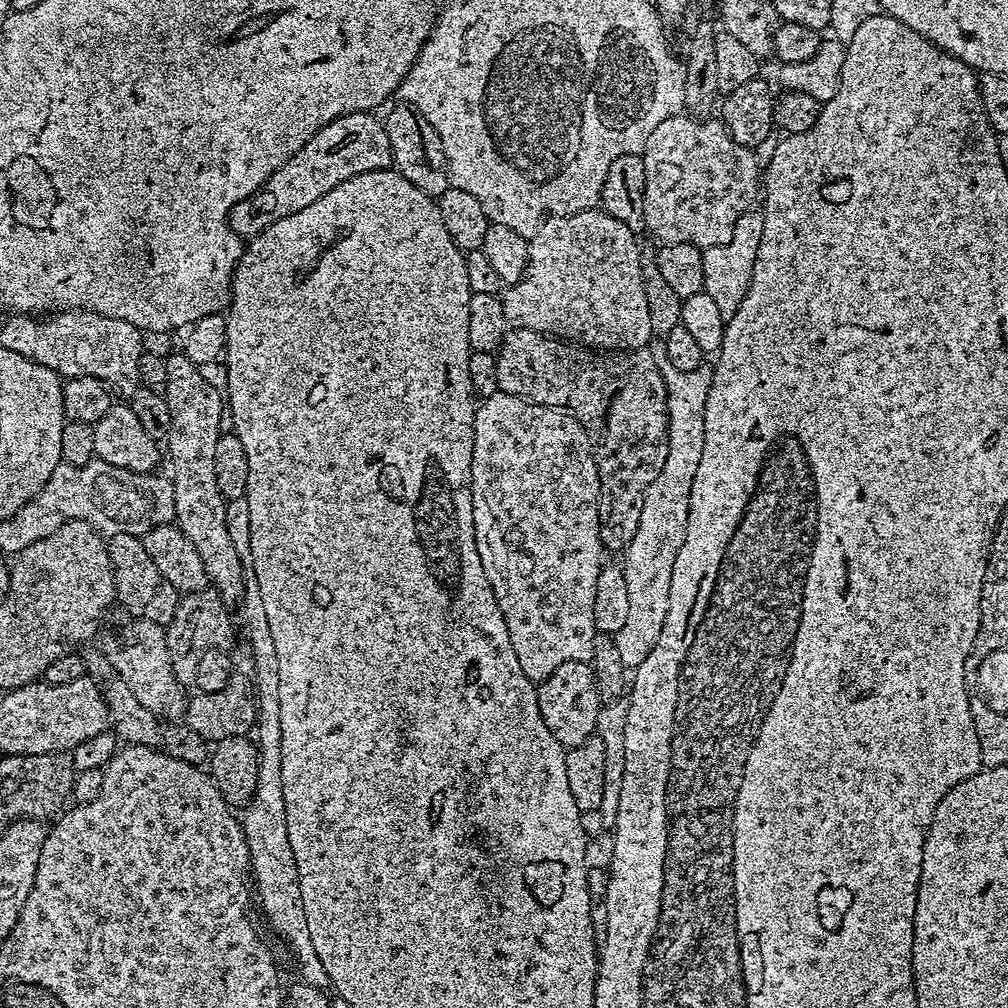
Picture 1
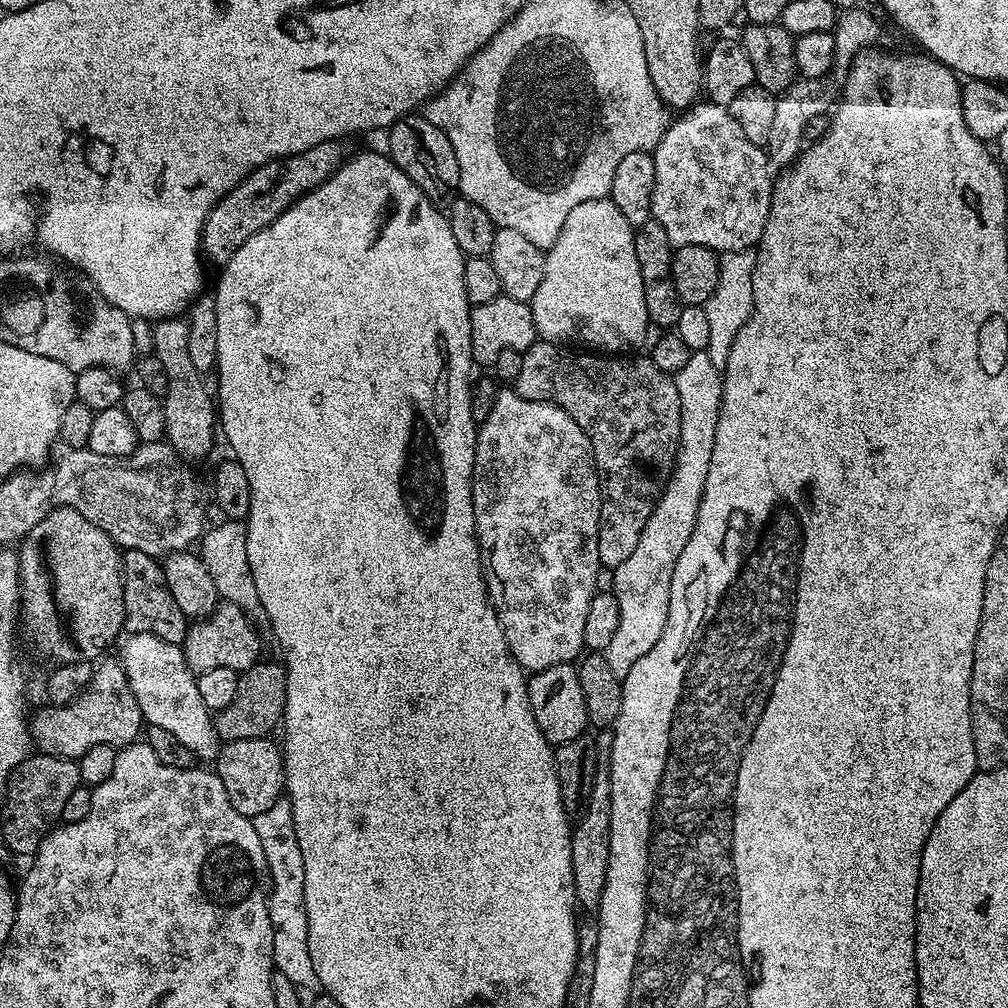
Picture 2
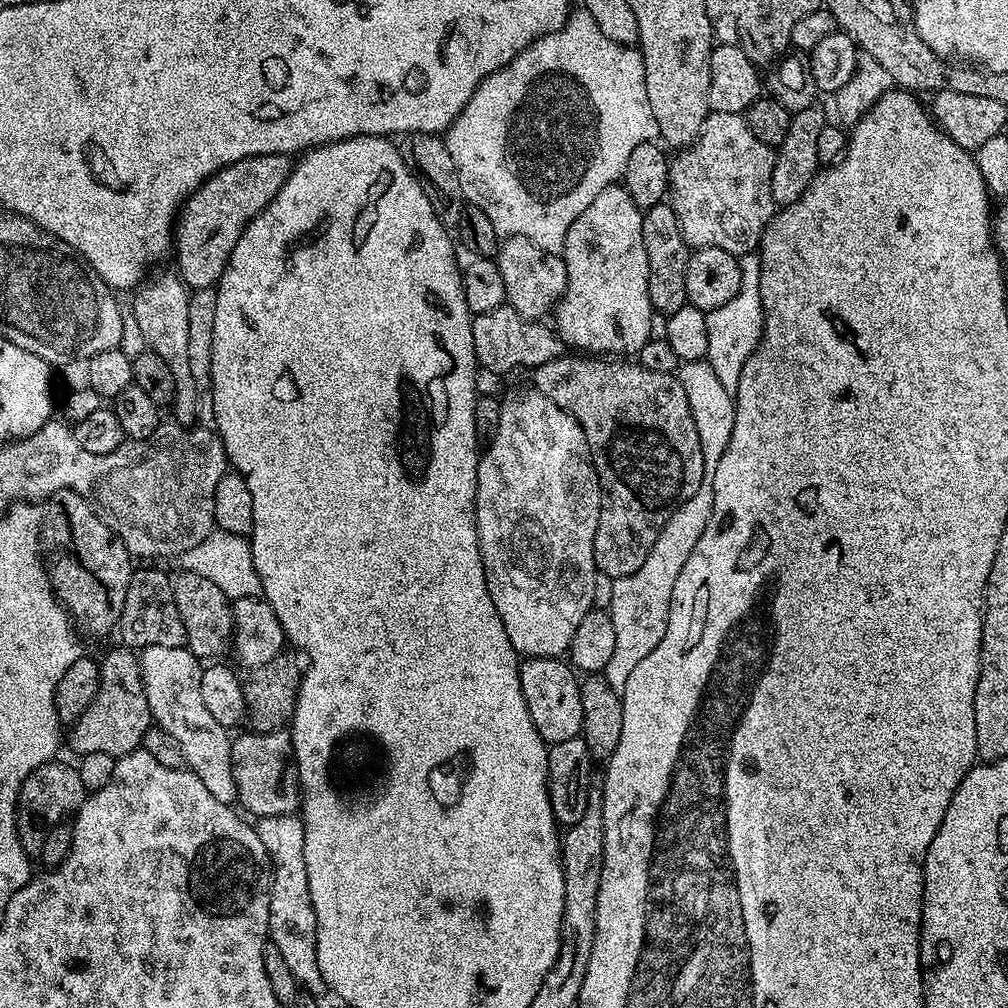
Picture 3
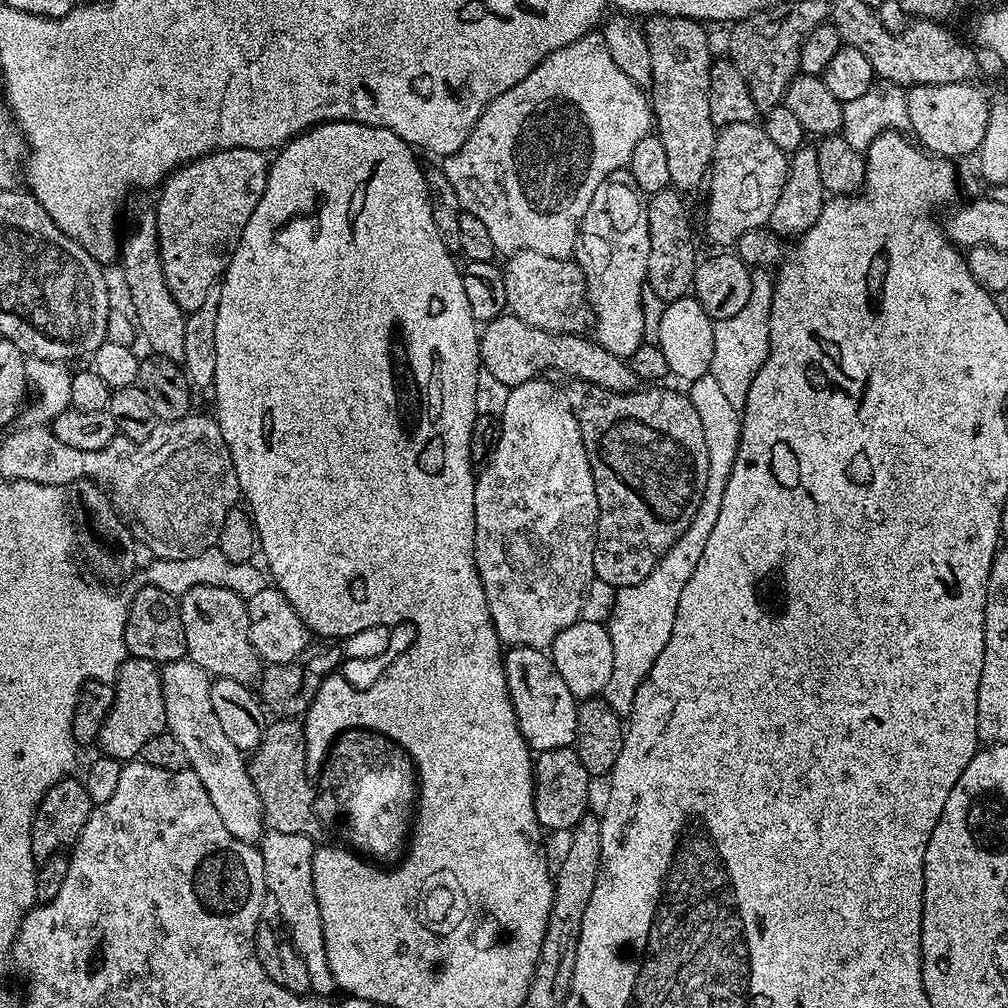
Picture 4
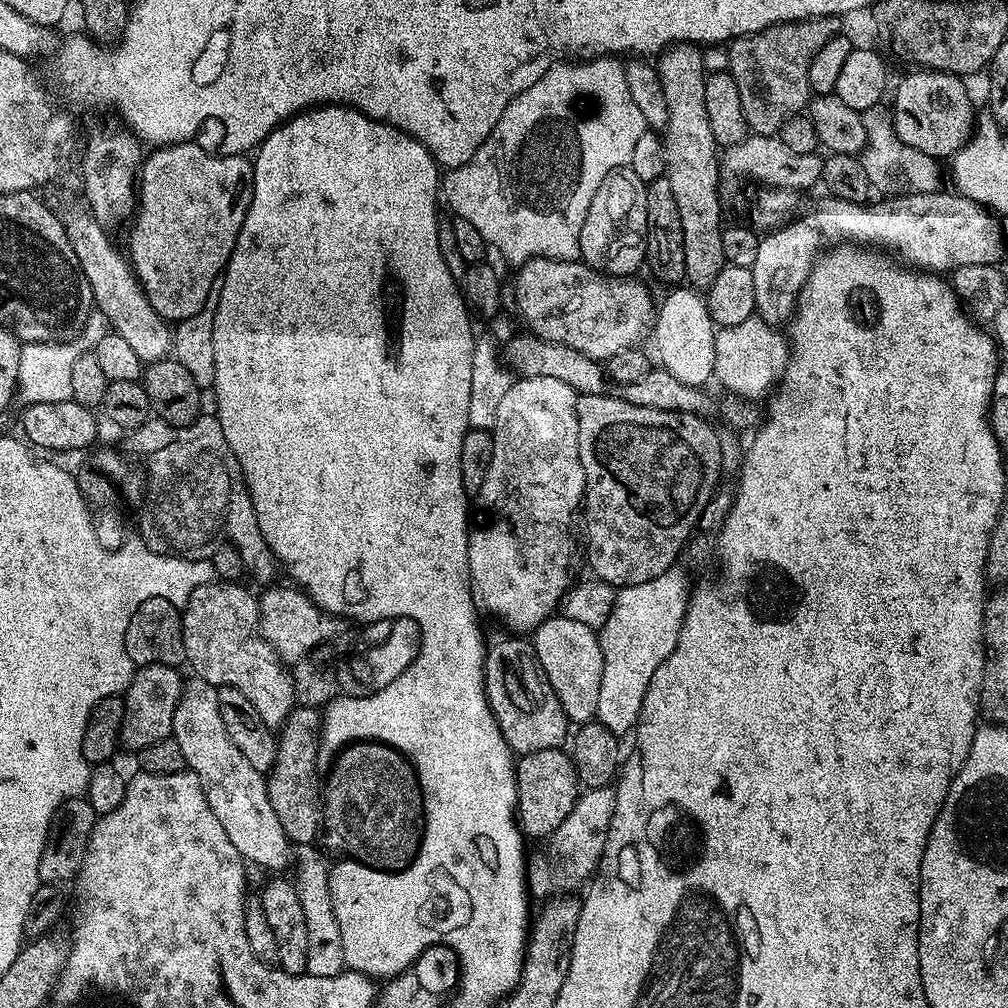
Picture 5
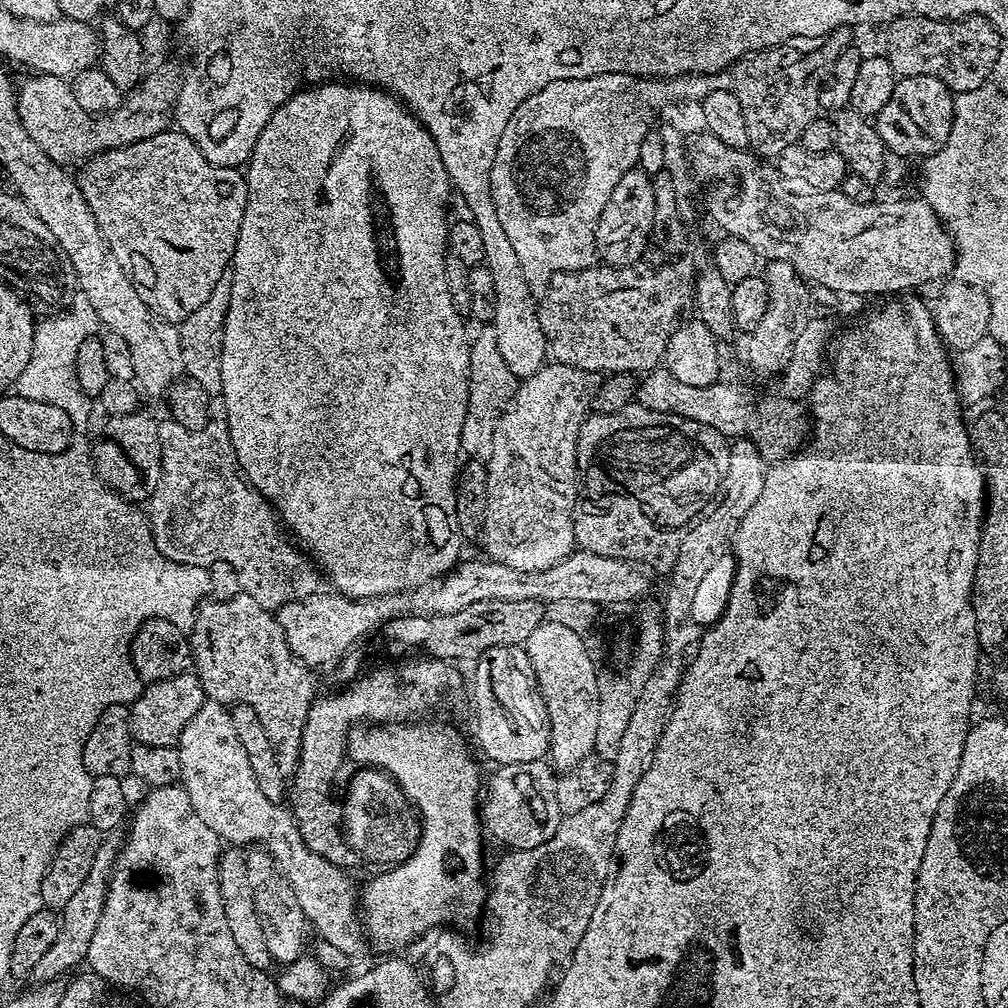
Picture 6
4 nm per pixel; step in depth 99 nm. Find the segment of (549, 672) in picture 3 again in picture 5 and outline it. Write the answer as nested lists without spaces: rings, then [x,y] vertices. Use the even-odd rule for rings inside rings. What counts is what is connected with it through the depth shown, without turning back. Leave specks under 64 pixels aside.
[[[512,638],[516,640],[500,640],[496,645],[487,649],[484,658],[484,692],[488,695],[488,704],[492,707],[494,718],[500,727],[500,733],[504,735],[504,741],[513,753],[523,754],[537,752],[538,750],[550,750],[560,748],[563,745],[564,735],[570,729],[568,716],[560,709],[558,698],[546,678],[546,674],[536,661],[536,654],[531,643],[527,639]]]

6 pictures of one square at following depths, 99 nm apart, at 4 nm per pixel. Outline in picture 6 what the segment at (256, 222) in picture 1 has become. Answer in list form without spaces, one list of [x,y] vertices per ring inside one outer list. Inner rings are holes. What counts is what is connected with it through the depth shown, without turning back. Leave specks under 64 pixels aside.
[[[167,130],[152,138],[146,138],[145,141],[126,145],[124,148],[101,151],[99,154],[93,155],[83,165],[83,168],[84,173],[78,176],[81,192],[97,216],[97,222],[112,244],[113,251],[123,257],[136,288],[142,294],[142,302],[146,302],[146,306],[150,306],[150,310],[154,314],[158,314],[163,320],[169,320],[172,324],[179,325],[180,321],[190,318],[190,314],[194,314],[194,310],[198,310],[198,306],[202,306],[202,302],[206,302],[206,298],[210,298],[214,286],[218,286],[218,278],[222,278],[229,271],[232,255],[238,246],[242,218],[246,214],[248,181],[245,173],[239,167],[227,168],[216,163],[206,155],[205,149],[192,137],[187,136],[183,130],[176,130],[176,132]]]

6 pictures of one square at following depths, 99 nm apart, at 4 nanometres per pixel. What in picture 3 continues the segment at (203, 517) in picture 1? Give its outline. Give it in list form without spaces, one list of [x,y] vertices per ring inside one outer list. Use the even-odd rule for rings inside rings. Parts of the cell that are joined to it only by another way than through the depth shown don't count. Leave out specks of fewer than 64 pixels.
[[[175,271],[164,272],[153,284],[147,284],[145,283],[135,293],[137,296],[132,300],[130,320],[131,323],[132,320],[136,323],[137,330],[144,335],[144,340],[148,343],[145,344],[147,351],[158,354],[158,357],[162,358],[170,368],[176,387],[174,403],[170,409],[176,415],[177,425],[188,426],[195,421],[192,419],[196,416],[196,388],[198,388],[194,374],[190,374],[189,338],[187,336],[190,292]]]

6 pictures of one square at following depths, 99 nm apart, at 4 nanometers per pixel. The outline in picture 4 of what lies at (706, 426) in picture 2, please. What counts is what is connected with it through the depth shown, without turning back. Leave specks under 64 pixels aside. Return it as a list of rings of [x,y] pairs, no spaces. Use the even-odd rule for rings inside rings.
[[[711,374],[691,381],[687,385],[686,395],[694,410],[698,410],[698,418],[702,418],[702,434],[706,434],[706,490],[702,490],[702,502],[698,502],[692,524],[666,550],[654,570],[650,570],[642,582],[621,588],[615,593],[612,624],[607,625],[610,642],[614,642],[614,670],[610,674],[610,682],[606,682],[602,697],[621,718],[627,718],[632,713],[638,686],[644,681],[650,666],[654,666],[658,654],[662,654],[662,646],[666,646],[672,637],[678,598],[682,598],[682,590],[690,574],[694,574],[694,566],[698,558],[702,558],[702,550],[706,550],[710,530],[714,530],[714,522],[718,522],[718,510],[722,510],[722,494],[726,492],[726,482],[740,441],[741,409],[735,408],[725,398]]]

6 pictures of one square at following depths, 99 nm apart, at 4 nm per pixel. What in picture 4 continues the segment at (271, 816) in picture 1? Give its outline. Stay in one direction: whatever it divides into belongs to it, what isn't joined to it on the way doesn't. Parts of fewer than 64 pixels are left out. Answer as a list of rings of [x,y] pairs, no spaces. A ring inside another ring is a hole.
[[[268,828],[261,835],[258,847],[262,854],[262,866],[264,867],[264,886],[269,897],[276,899],[276,908],[280,911],[280,916],[284,919],[284,924],[288,927],[287,939],[292,944],[294,950],[302,956],[306,962],[307,973],[310,974],[311,991],[317,997],[325,998],[331,992],[337,991],[334,982],[334,974],[330,974],[330,966],[326,958],[326,938],[322,934],[322,914],[318,910],[318,898],[314,894],[314,854],[318,844],[314,842],[312,836],[306,834],[282,834],[282,830]]]

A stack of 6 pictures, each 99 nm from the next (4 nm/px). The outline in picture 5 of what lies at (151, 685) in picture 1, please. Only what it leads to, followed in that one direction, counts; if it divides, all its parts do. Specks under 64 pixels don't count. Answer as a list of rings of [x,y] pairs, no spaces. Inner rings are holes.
[[[192,678],[185,683],[184,693],[180,695],[178,702],[178,710],[174,712],[174,726],[172,727],[172,736],[178,742],[178,746],[182,746],[182,754],[184,755],[185,765],[204,783],[204,793],[210,802],[210,810],[214,810],[214,818],[218,818],[218,822],[222,822],[222,830],[226,830],[226,838],[230,838],[230,842],[234,842],[234,850],[238,850],[238,854],[243,856],[249,865],[261,864],[264,868],[284,868],[294,856],[294,848],[290,843],[288,835],[282,830],[282,822],[278,822],[278,814],[274,814],[274,806],[270,806],[270,798],[268,797],[268,786],[265,777],[258,770],[254,770],[254,766],[250,766],[250,762],[246,762],[246,758],[242,758],[242,750],[238,750],[238,746],[234,746],[234,742],[230,742],[230,734],[226,734],[226,722],[222,722],[222,714],[220,713],[220,703],[218,702],[218,689],[215,684],[208,684],[205,680]]]

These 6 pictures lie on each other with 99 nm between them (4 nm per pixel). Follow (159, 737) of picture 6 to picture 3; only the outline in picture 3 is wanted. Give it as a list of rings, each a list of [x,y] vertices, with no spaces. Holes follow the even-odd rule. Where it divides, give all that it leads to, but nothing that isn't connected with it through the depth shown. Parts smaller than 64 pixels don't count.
[[[127,646],[112,648],[100,664],[100,685],[94,702],[82,714],[82,718],[71,725],[66,744],[76,751],[77,757],[86,754],[110,754],[117,758],[137,751],[144,743],[144,735],[154,721],[150,714],[150,702],[146,702],[146,690],[142,682],[140,657]]]

